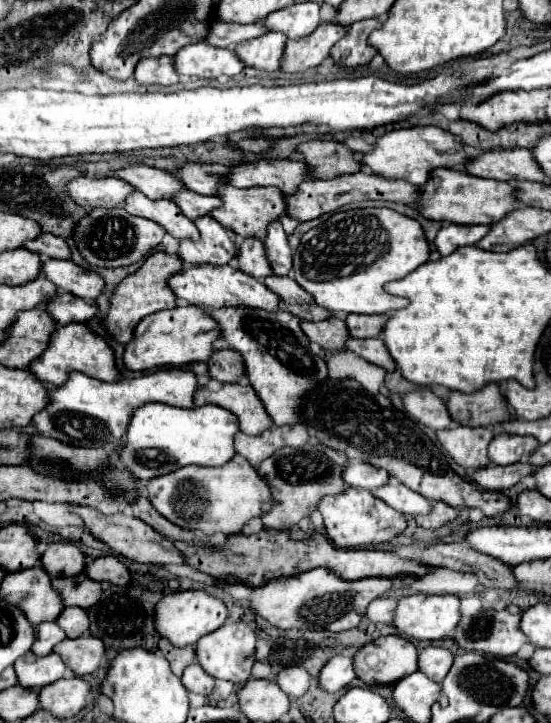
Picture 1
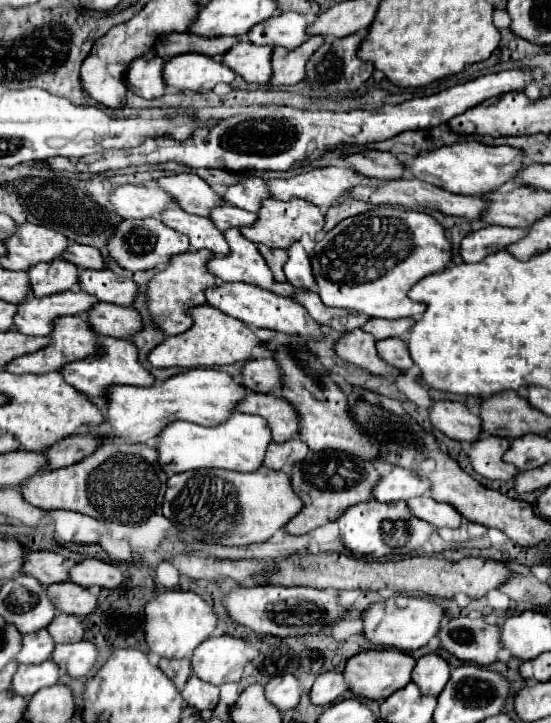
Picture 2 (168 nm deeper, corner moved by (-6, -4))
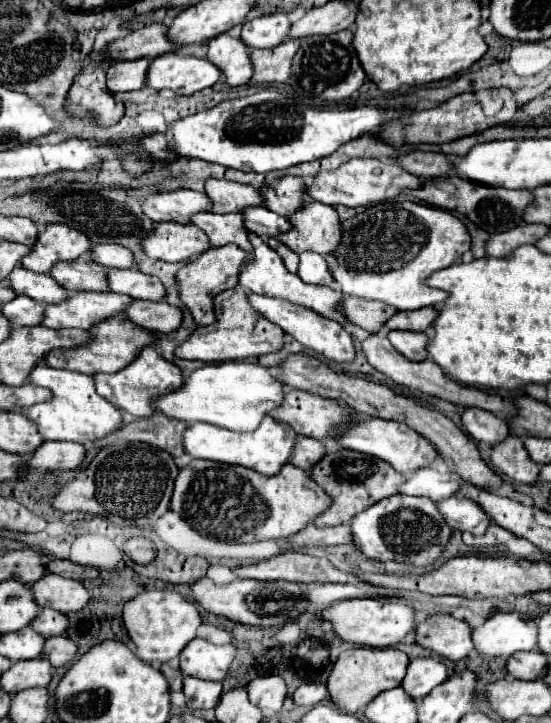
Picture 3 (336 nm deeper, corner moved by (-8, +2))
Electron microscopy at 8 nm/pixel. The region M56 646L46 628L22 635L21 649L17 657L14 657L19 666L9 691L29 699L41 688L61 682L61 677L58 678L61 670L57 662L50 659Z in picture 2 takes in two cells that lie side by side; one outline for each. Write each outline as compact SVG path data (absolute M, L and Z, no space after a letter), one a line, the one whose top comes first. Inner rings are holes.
M46 628L32 632L30 634L22 635L21 649L14 661L18 665L35 665L40 664L48 659L52 651L57 646L54 639L50 637L50 633Z
M51 659L35 665L20 664L14 674L9 691L29 699L41 688L54 686L61 682L58 673L61 674L61 670L57 662Z

